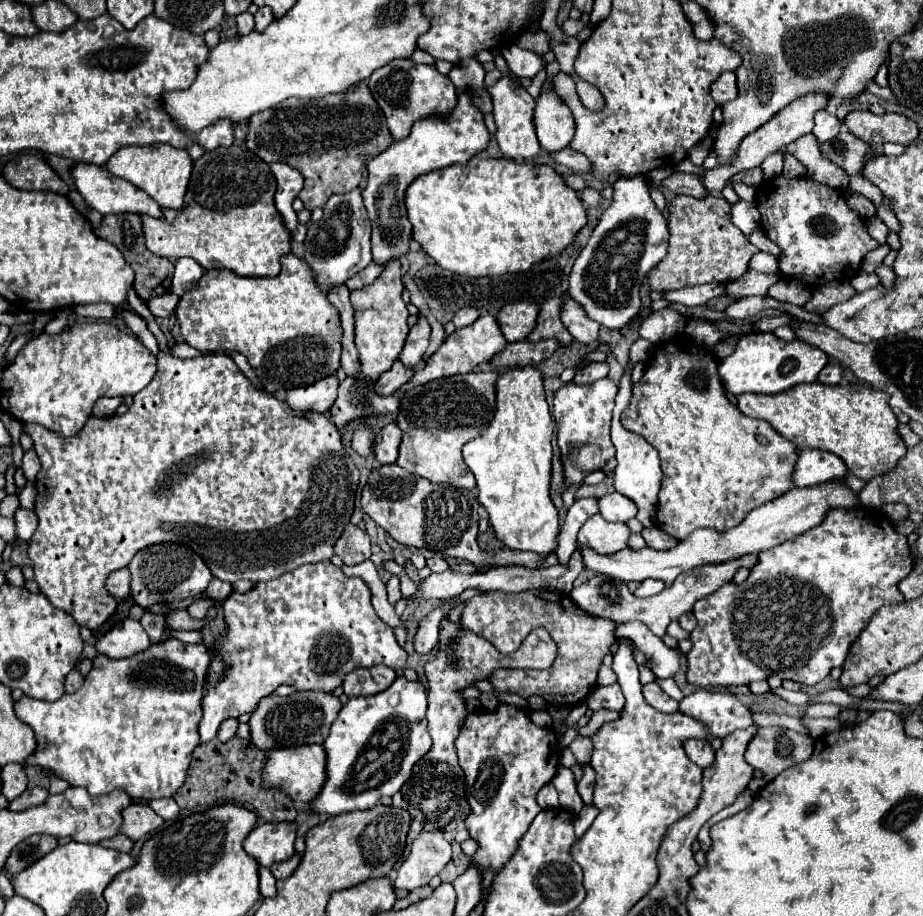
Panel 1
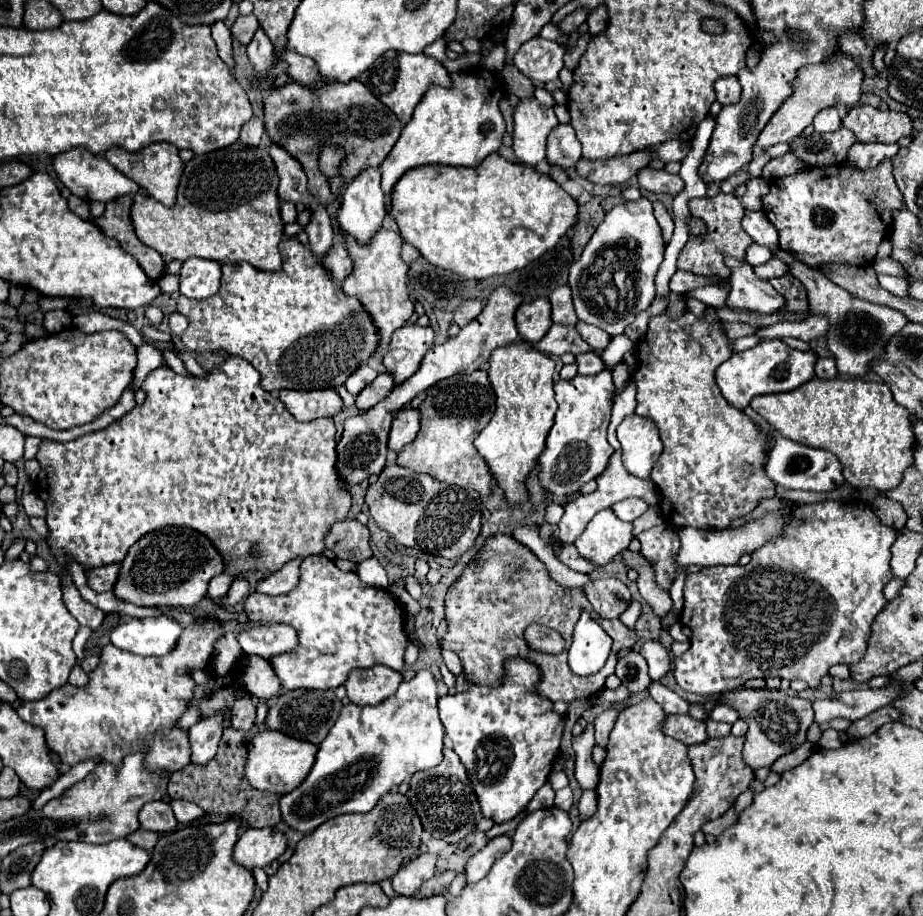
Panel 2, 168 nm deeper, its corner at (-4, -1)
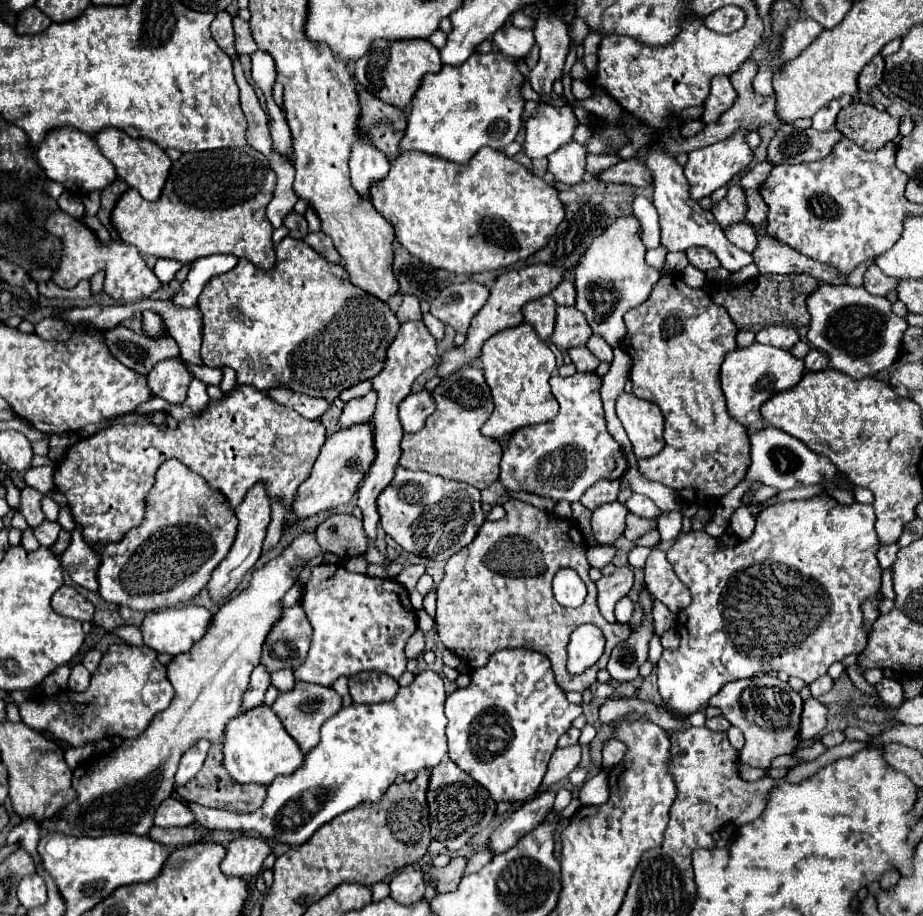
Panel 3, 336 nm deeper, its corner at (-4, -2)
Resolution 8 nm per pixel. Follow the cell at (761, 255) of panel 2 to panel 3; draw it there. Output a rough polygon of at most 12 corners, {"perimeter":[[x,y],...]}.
{"perimeter":[[749,223],[729,227],[725,235],[747,253],[757,249],[757,237]]}

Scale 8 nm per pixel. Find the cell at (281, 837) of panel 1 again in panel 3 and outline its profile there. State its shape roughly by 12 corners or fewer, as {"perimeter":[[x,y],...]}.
{"perimeter":[[241,835],[221,861],[225,875],[255,877],[271,847]]}

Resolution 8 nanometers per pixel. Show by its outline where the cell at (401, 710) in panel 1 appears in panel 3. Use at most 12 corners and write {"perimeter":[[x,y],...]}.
{"perimeter":[[445,691],[397,697],[327,719],[257,813],[189,803],[201,829],[303,845],[447,755]]}

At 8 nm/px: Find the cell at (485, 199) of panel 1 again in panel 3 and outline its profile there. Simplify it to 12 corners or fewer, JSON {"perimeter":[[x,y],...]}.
{"perimeter":[[495,149],[405,151],[373,207],[457,275],[541,251],[557,189]]}

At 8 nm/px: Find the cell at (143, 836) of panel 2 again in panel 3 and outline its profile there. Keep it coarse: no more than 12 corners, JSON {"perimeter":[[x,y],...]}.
{"perimeter":[[151,827],[149,837],[165,847],[209,837],[191,827]]}

